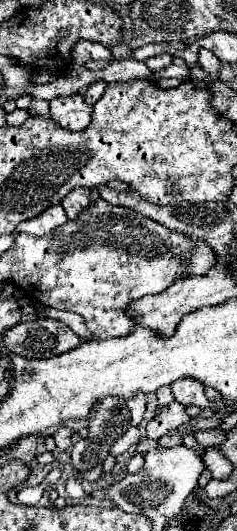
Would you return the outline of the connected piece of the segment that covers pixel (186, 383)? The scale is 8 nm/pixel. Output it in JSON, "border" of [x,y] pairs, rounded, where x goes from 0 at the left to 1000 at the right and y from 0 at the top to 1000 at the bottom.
{"border":[[[755,714],[747,721],[722,725],[738,751],[764,763],[831,763],[831,766],[882,766],[882,770],[924,770],[932,763],[916,755],[882,755],[865,744],[865,729],[831,714]]]}

